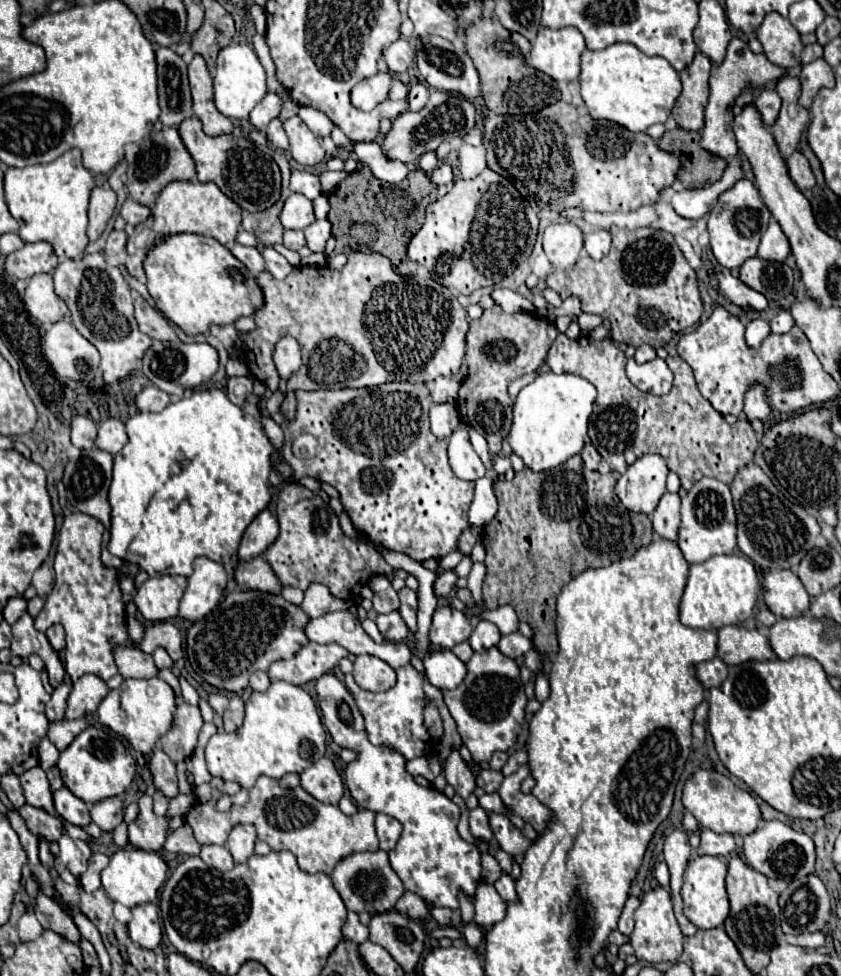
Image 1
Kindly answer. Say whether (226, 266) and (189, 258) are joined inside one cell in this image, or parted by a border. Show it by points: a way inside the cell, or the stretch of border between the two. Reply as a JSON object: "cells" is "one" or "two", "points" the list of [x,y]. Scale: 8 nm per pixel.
{"cells":"one","points":[[206,264]]}

